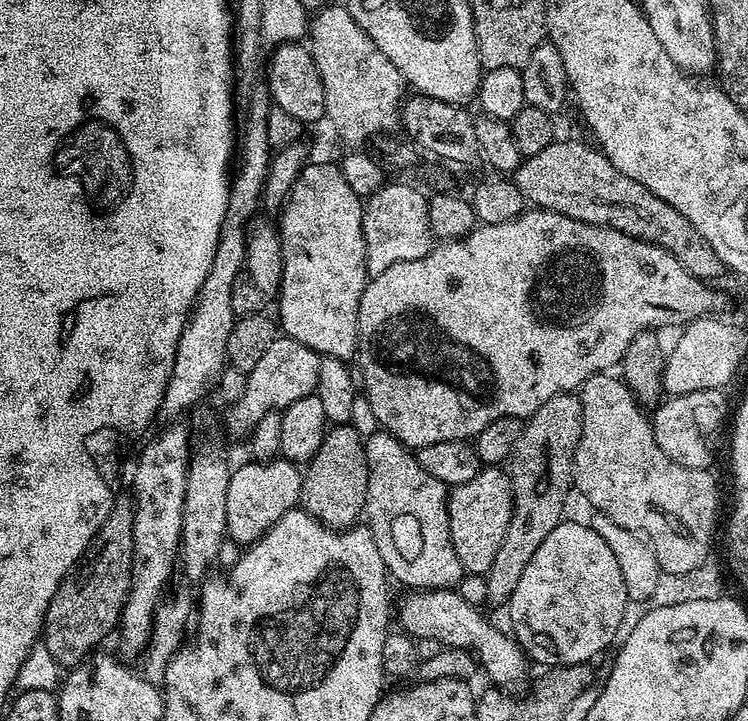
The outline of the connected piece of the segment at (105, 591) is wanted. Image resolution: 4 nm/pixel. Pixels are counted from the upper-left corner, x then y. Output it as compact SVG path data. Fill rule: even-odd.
M128 494L117 495L114 506L102 522L98 534L90 542L90 546L84 551L84 557L79 564L69 572L54 598L50 598L50 606L44 615L44 627L42 629L42 642L59 664L61 669L72 670L77 664L83 664L93 655L94 650L108 636L108 631L115 629L124 612L124 604L128 601L128 594L132 590L132 551L134 550L134 514L136 506L133 497Z

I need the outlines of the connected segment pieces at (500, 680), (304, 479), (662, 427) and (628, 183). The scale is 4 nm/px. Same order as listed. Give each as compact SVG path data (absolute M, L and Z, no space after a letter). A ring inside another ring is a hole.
M412 590L400 608L399 627L413 638L437 640L440 646L469 649L488 671L493 685L512 686L524 676L526 657L523 648L507 631L499 632L475 604L466 602L456 590Z
M351 423L329 427L318 454L312 460L309 460L303 469L300 477L299 507L308 515L316 517L327 528L347 530L359 521L356 520L359 516L361 519L365 515L364 503L366 502L366 490L368 489L368 463L366 462L364 442L365 437L360 436L358 430L352 428Z
M705 388L702 392L687 392L681 396L673 396L665 399L663 403L655 409L656 417L651 417L650 423L652 433L656 435L656 444L674 462L682 466L691 468L708 468L711 465L712 451L716 448L716 439L720 436L720 427L724 424L724 419L729 419L728 400L725 393L718 388Z
M557 139L546 146L542 154L521 159L514 173L514 183L529 205L546 212L557 212L583 224L613 228L648 244L657 244L702 281L712 282L715 276L725 275L722 258L714 254L696 227L674 210L674 206L646 190L646 186L634 182L634 178L622 174L622 170L614 167L599 147Z

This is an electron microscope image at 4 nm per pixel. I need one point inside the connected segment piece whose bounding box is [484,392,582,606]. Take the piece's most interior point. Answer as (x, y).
(541, 468)

